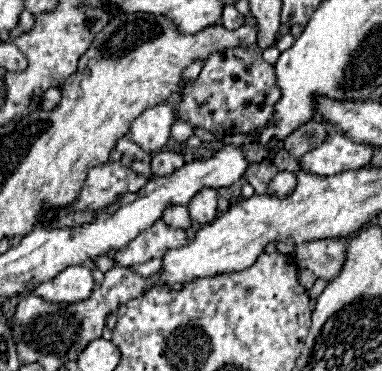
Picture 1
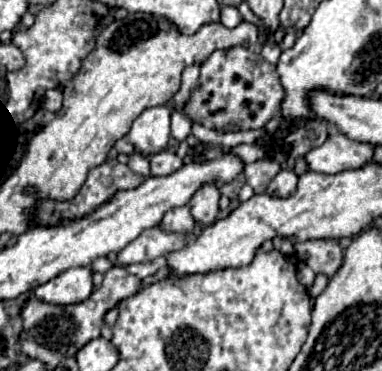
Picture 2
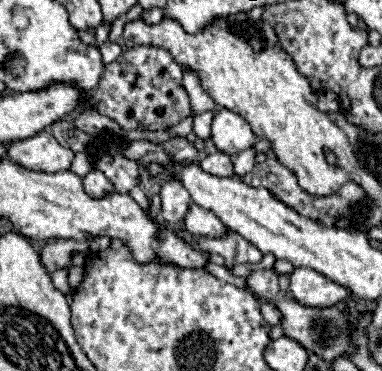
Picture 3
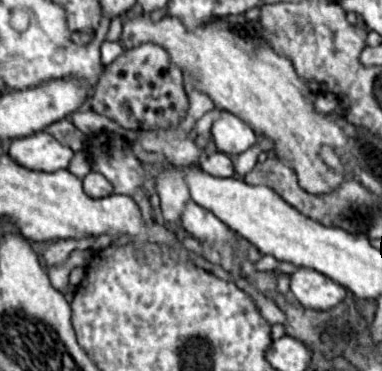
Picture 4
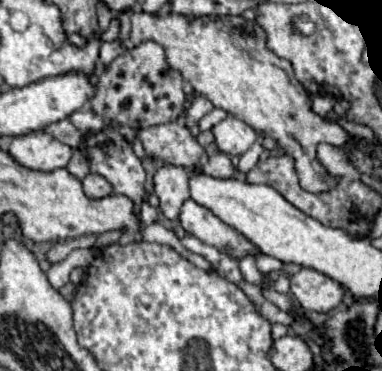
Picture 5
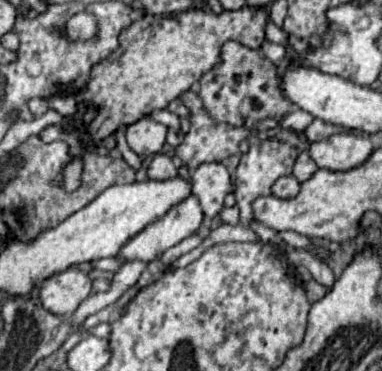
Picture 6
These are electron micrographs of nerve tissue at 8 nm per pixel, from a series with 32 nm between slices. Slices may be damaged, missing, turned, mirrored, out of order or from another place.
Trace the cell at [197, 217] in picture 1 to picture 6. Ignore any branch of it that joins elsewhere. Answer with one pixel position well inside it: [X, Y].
[210, 182]

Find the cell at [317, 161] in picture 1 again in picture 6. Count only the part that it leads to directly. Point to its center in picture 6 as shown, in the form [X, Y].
[340, 152]

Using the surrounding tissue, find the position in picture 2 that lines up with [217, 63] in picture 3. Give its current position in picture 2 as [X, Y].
[164, 63]

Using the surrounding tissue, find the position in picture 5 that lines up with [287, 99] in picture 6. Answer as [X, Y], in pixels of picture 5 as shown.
[94, 99]

